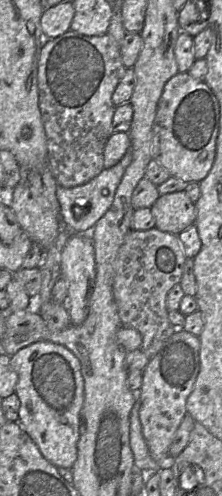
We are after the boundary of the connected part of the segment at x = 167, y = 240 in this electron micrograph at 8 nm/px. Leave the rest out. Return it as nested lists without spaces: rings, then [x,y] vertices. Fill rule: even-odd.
[[[156,227],[146,231],[129,231],[118,251],[113,296],[119,319],[123,326],[132,327],[140,333],[140,350],[150,359],[176,330],[168,319],[166,299],[170,289],[180,283],[186,259],[178,235],[163,232]]]

